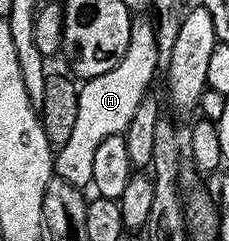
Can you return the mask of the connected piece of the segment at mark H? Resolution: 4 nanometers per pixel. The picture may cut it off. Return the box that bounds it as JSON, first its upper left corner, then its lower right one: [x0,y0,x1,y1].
[53,23,161,188]

